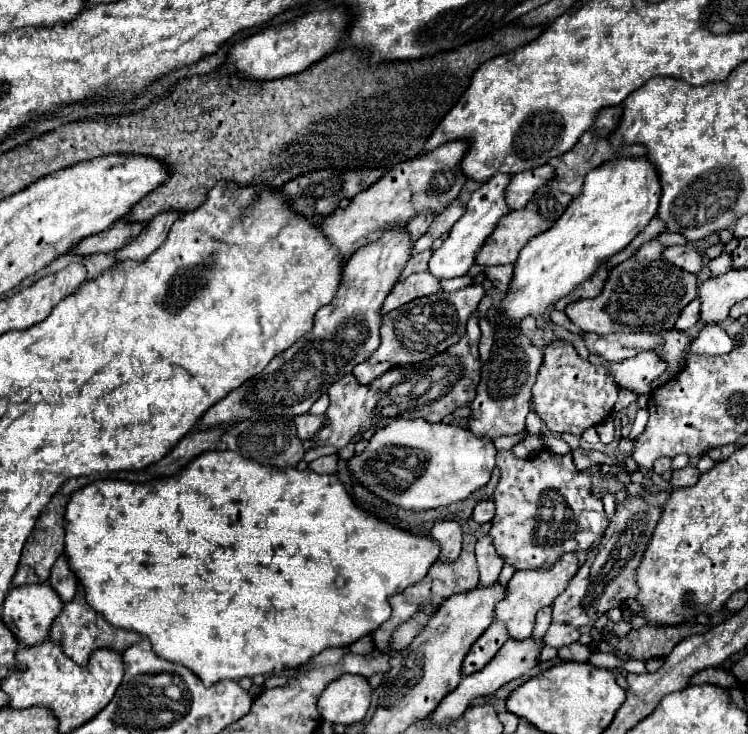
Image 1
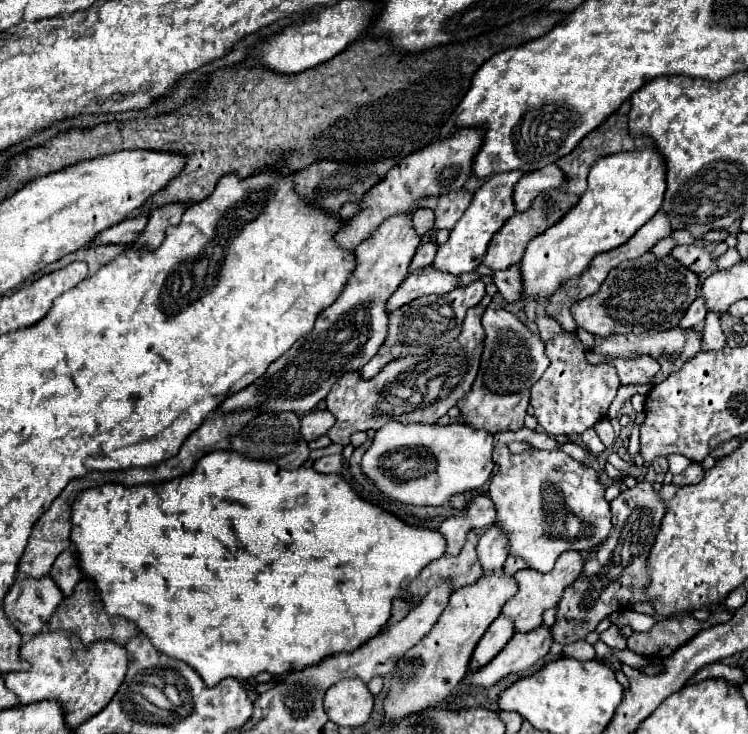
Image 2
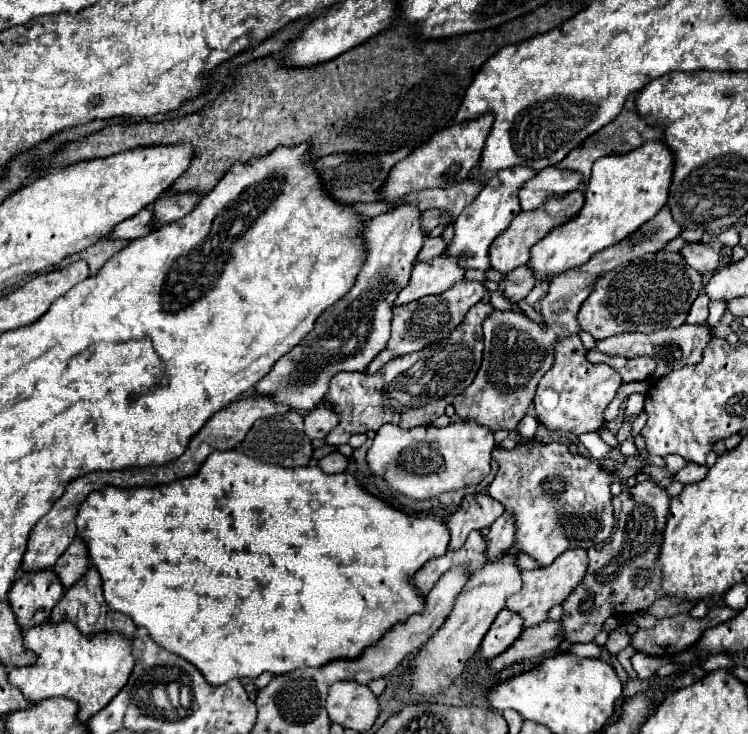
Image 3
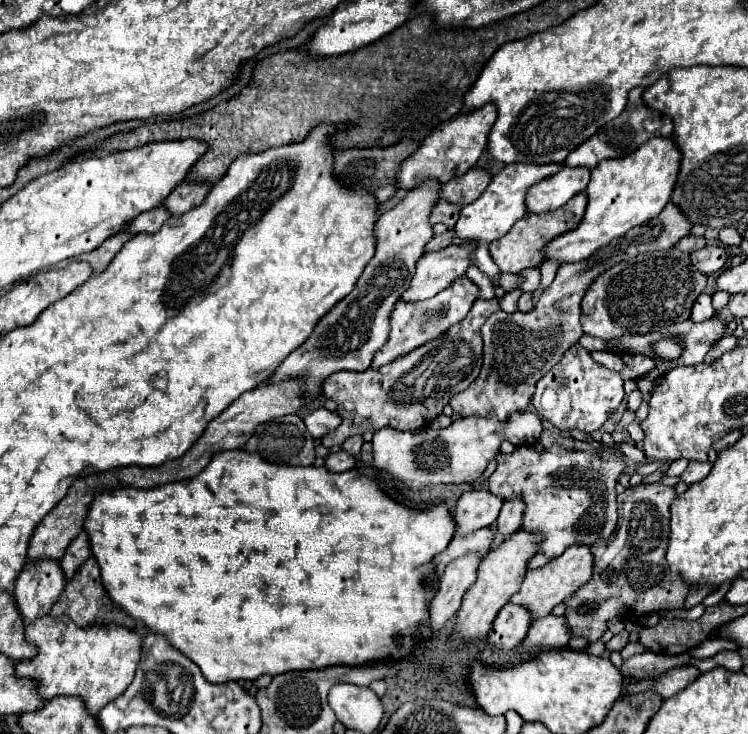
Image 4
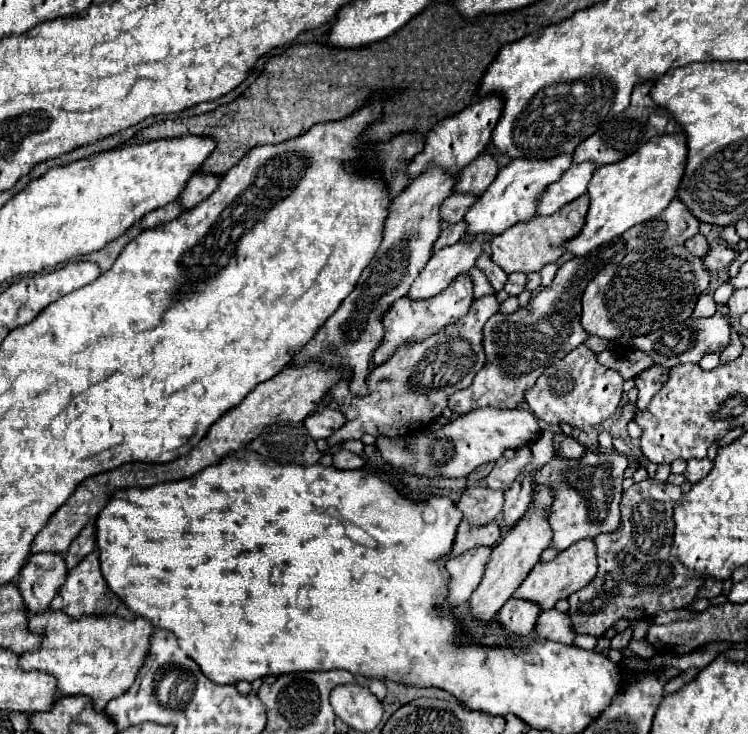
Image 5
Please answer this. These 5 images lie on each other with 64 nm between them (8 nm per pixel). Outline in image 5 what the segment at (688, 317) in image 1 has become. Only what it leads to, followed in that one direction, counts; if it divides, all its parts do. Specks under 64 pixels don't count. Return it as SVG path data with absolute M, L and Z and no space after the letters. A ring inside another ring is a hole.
M702 294L702 296L698 298L696 308L694 308L694 316L696 316L696 318L708 318L708 316L712 316L714 312L716 312L716 302L714 302L714 298L712 298L710 294Z

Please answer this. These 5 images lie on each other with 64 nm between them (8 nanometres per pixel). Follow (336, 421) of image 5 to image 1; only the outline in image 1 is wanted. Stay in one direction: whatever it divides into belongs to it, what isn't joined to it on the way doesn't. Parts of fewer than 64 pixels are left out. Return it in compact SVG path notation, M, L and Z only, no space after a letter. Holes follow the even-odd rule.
M302 414L294 418L296 430L300 440L312 440L314 434L326 426L326 416L312 416L312 414Z

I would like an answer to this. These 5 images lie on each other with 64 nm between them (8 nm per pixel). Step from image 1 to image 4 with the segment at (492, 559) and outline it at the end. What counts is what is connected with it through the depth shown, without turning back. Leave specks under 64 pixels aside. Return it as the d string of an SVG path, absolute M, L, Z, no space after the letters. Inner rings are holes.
M516 496L516 500L504 500L504 506L500 510L500 516L496 520L496 534L500 538L508 538L516 532L516 528L522 526L524 516L524 500Z

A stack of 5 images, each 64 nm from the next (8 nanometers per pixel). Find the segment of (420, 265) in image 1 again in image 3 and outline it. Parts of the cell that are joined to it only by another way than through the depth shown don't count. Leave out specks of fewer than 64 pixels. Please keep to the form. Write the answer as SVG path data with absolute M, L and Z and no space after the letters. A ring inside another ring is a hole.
M440 236L438 238L428 238L424 242L424 248L418 254L418 260L432 260L432 258L436 258L436 256L440 256L446 250L446 246L448 244Z

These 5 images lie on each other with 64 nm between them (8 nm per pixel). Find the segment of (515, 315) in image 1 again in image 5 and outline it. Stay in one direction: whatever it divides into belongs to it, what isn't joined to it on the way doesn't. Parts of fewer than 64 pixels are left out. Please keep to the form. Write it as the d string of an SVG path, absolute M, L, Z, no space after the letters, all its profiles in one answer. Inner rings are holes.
M664 134L650 138L632 156L616 164L600 166L588 186L590 210L586 216L586 226L574 240L566 244L566 250L576 256L586 256L592 248L610 242L628 228L656 218L674 200L676 188L680 188L686 154L684 134Z

